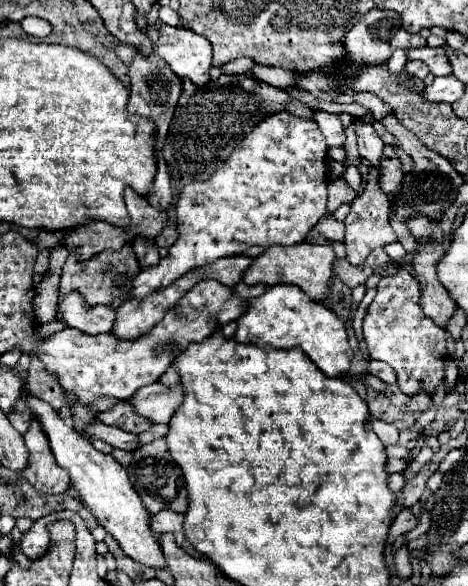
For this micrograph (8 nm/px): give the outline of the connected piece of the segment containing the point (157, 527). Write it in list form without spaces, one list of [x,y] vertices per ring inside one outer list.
[[[162,508],[156,514],[150,514],[150,528],[154,534],[164,534],[170,532],[176,536],[176,542],[182,544],[184,540],[184,532],[182,532],[182,522],[184,522],[184,514],[176,514],[170,508]]]

